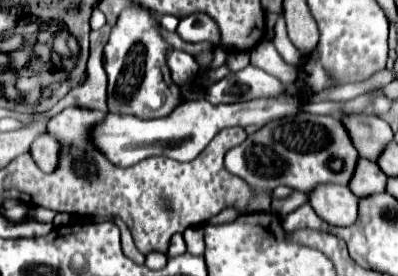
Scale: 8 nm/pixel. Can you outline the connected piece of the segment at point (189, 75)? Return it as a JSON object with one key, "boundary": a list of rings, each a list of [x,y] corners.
{"boundary":[[[179,49],[169,51],[167,63],[169,63],[169,69],[171,69],[173,81],[177,85],[191,83],[195,79],[197,71],[199,71],[199,65],[195,63],[195,57],[189,55],[189,53],[185,53],[185,51],[179,51]]]}

